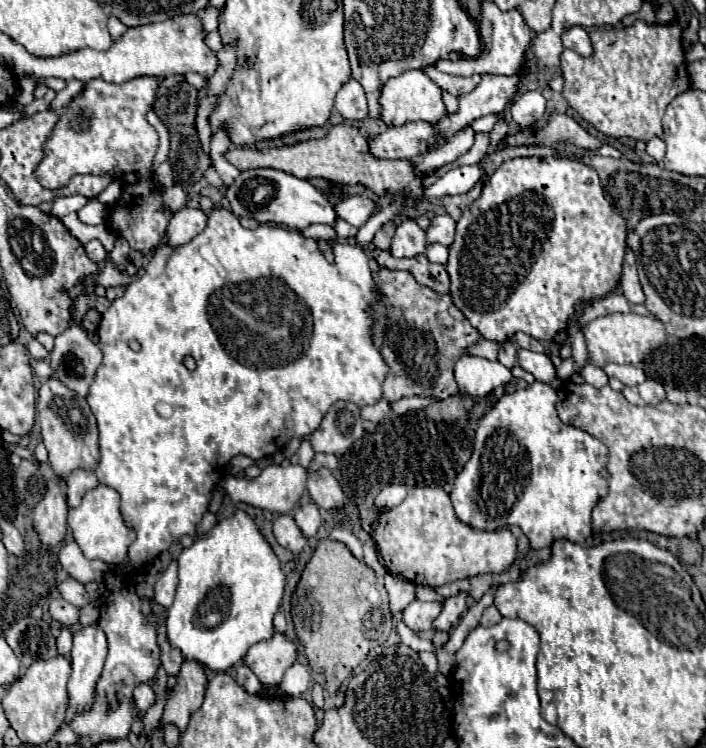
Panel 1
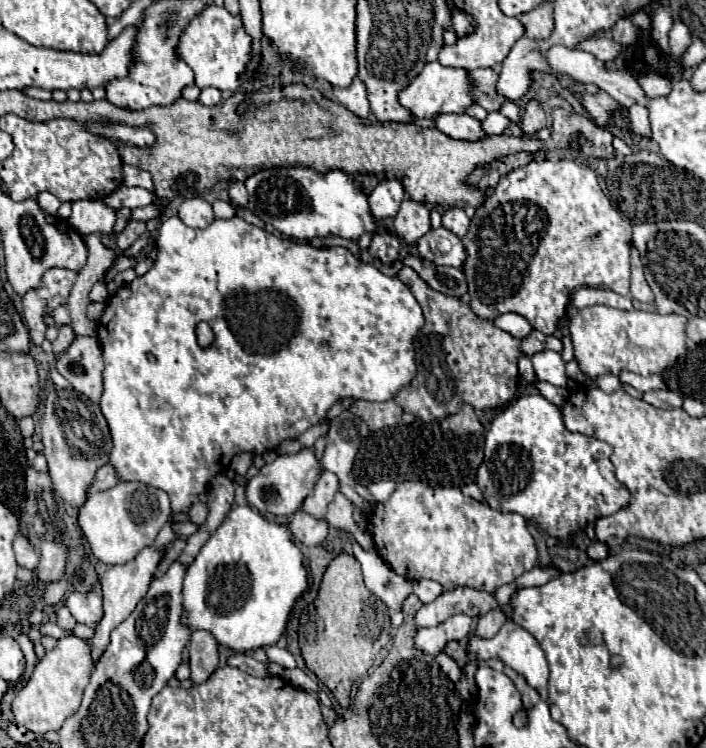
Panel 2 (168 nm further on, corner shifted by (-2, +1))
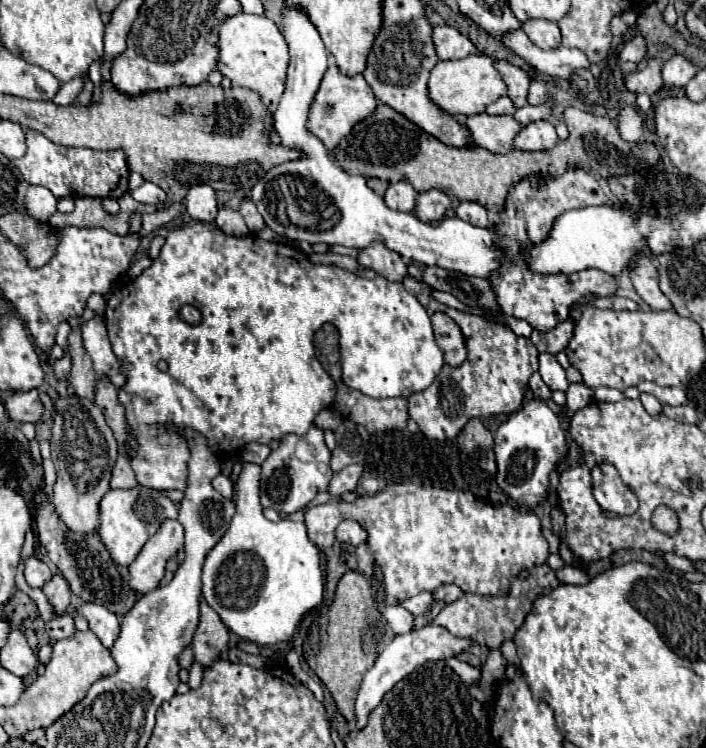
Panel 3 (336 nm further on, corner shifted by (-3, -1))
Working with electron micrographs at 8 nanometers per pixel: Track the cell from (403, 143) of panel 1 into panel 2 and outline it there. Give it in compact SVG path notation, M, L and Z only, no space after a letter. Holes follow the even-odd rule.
M466 113L440 115L436 119L436 129L446 133L448 137L464 139L464 141L480 141L482 137L486 137L486 133L482 131L482 121L478 121L476 117L470 117Z

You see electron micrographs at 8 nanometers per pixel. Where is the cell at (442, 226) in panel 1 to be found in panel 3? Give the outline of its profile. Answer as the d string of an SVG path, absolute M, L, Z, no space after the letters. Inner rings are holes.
M463 201L455 207L455 217L475 225L475 227L487 227L489 219L487 219L487 211L483 205L473 203L473 201Z

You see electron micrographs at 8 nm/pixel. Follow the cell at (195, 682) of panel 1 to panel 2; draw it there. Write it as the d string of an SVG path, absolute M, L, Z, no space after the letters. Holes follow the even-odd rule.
M204 629L192 631L192 639L188 643L190 651L190 679L198 685L204 683L210 673L218 667L218 643L214 641L212 633L206 633Z

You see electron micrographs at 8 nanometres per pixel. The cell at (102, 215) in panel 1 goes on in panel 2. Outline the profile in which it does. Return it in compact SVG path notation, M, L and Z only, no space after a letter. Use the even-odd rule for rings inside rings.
M120 187L118 191L114 191L112 195L108 195L104 199L106 205L120 209L120 207L128 207L128 209L136 209L136 207L146 207L150 205L154 199L154 193L142 187Z

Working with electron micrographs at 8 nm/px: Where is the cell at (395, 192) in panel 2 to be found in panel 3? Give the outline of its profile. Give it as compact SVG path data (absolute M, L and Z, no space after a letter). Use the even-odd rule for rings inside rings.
M407 181L391 183L387 193L385 193L387 207L395 209L395 211L403 211L403 213L411 213L413 211L415 199L417 199L417 191Z

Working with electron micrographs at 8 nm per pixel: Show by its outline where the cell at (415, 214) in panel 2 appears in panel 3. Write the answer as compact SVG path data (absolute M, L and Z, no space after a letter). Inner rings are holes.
M431 189L417 195L413 215L423 223L433 223L433 221L441 221L449 207L451 207L451 199L443 195L443 191Z

